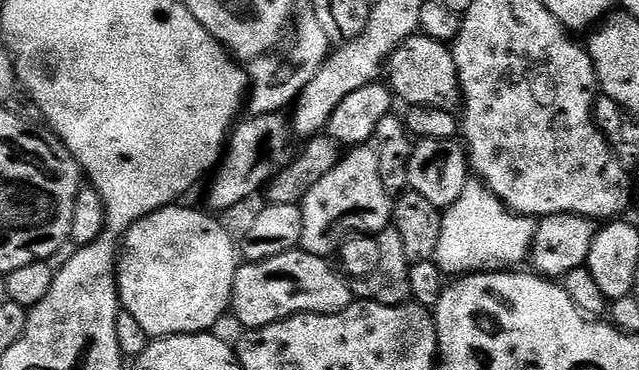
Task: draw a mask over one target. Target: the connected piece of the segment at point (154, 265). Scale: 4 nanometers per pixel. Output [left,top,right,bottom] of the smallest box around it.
[117,205,241,340]

